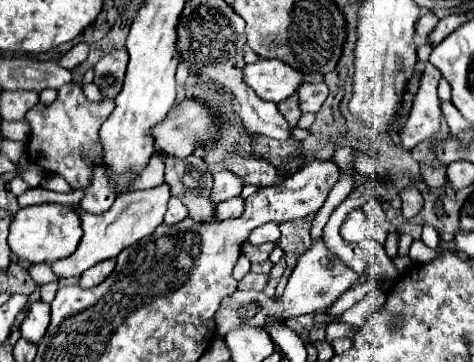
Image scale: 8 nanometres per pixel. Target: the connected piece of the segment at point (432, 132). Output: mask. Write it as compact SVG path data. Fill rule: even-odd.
M426 63L426 69L420 79L420 89L416 93L412 111L408 121L398 129L398 145L402 151L412 151L424 139L432 139L438 135L440 125L440 101L436 95L436 87L440 81L440 71Z

